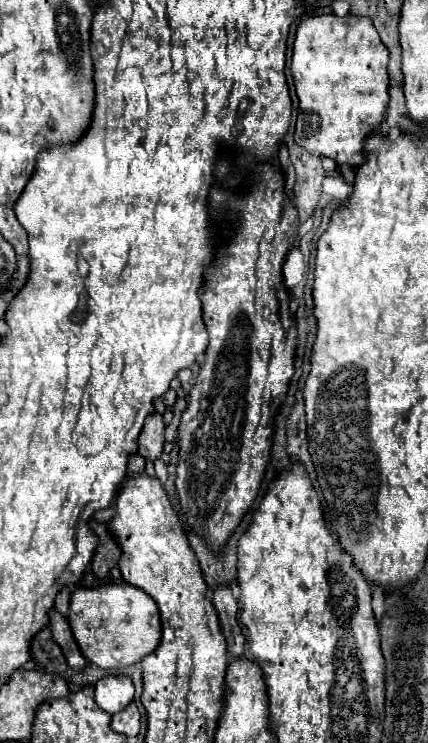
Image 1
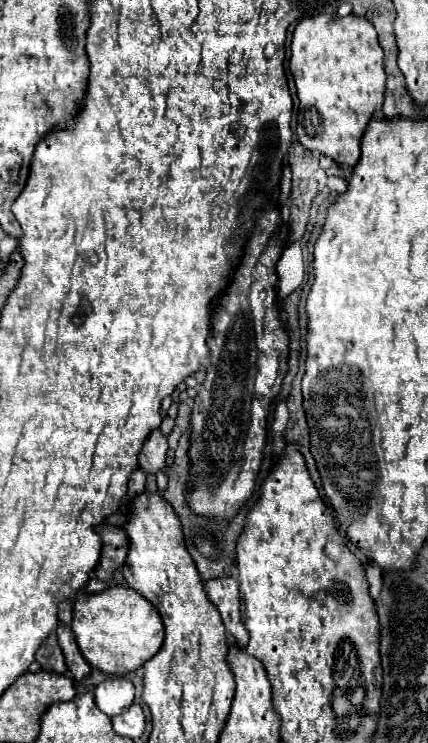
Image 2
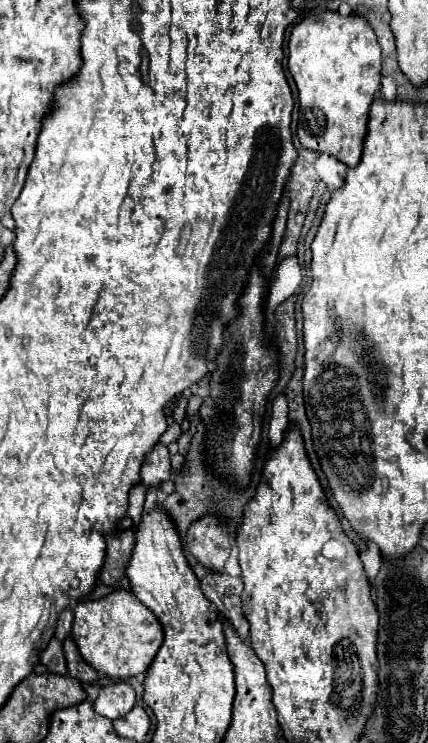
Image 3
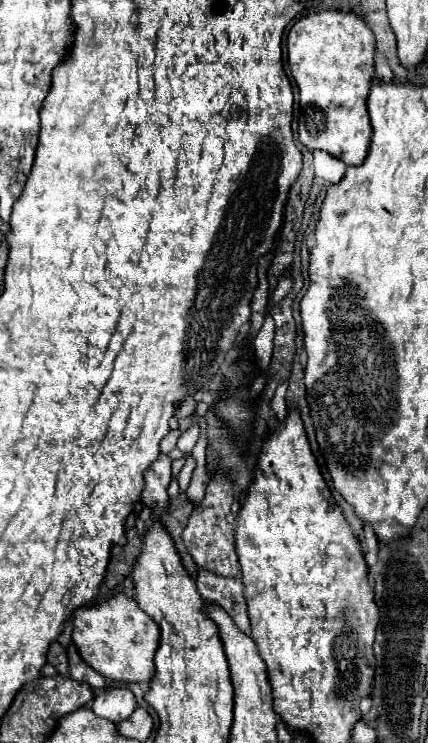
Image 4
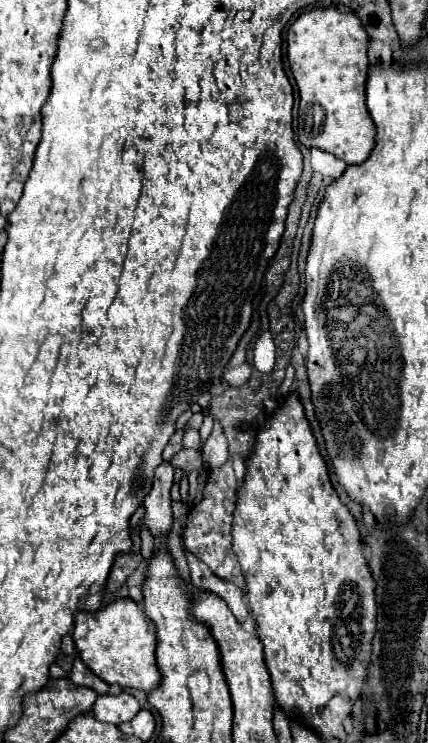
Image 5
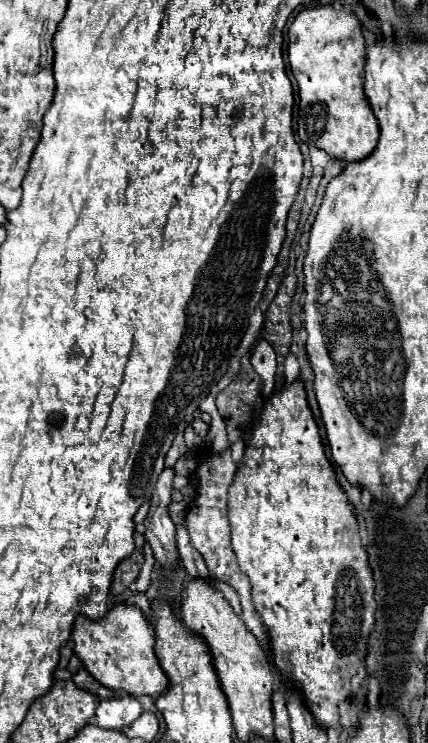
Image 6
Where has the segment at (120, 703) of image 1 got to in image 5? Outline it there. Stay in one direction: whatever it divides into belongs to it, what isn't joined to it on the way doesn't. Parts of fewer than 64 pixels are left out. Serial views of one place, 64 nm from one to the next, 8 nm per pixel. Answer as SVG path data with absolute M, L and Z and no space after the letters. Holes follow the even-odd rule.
M128 692L102 694L102 696L98 696L98 700L92 706L92 714L100 722L110 722L116 726L132 720L132 716L136 716L138 710L140 710L138 700Z

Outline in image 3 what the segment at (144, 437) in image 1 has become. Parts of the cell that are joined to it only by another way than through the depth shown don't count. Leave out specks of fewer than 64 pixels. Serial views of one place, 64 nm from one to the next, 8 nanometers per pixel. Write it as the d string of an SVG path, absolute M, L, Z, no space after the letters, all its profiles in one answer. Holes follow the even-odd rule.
M158 442L144 458L142 470L140 470L140 478L144 482L144 486L154 486L158 488L162 480L170 478L170 454L166 444Z

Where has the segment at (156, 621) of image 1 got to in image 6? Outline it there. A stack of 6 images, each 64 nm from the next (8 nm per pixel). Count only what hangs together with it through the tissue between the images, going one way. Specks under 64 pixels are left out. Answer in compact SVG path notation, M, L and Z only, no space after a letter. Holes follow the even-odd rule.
M116 604L100 620L76 616L72 642L84 668L106 688L124 690L132 696L148 694L152 698L168 688L168 678L154 652L154 626L144 618L144 612L136 604Z

